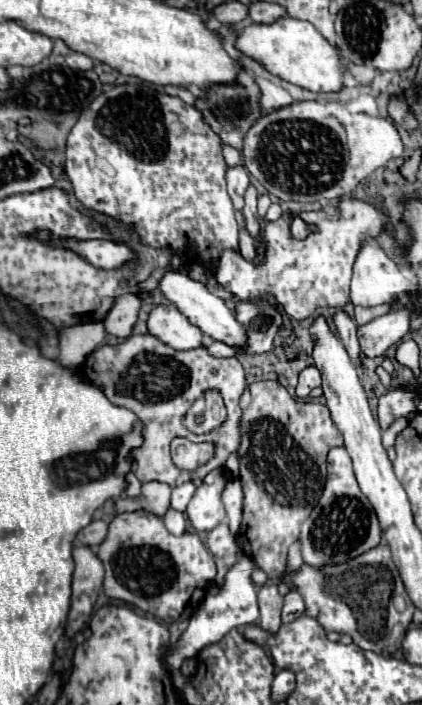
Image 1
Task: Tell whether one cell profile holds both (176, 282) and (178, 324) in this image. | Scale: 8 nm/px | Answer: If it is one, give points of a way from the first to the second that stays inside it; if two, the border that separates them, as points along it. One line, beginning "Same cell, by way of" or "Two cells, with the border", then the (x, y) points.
Two cells, with the border (168, 302), (176, 305), (194, 325), (197, 325), (207, 335), (209, 340)

